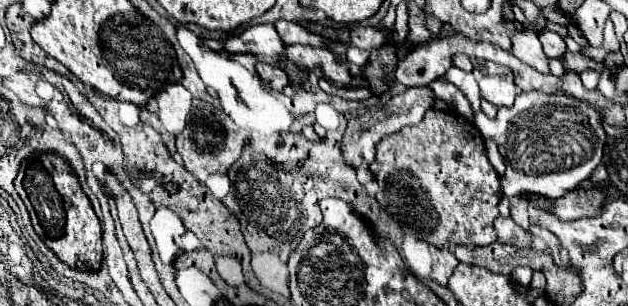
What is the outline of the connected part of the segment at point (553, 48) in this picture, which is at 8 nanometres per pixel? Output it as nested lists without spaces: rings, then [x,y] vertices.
[[[544,29],[544,31],[538,33],[538,37],[540,37],[540,43],[542,43],[542,47],[544,47],[544,53],[546,53],[550,59],[564,55],[566,43],[564,43],[564,39],[562,39],[560,35]]]

